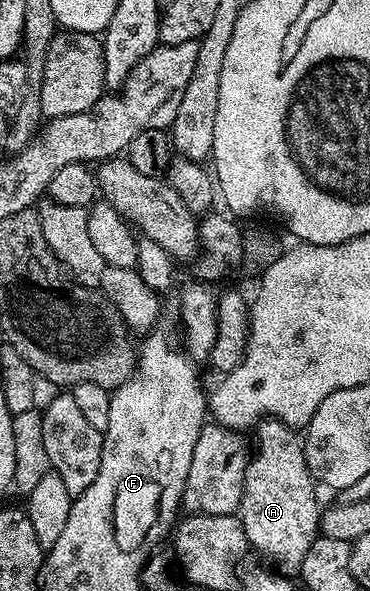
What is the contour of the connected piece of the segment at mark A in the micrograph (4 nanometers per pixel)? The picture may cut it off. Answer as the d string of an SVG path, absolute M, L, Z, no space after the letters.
M271 417L261 418L256 424L254 429L256 429L256 441L254 440L254 448L251 454L251 460L249 465L245 469L244 477L244 489L241 493L241 505L238 510L239 519L242 522L242 528L245 531L245 537L247 544L254 550L254 548L259 552L256 552L259 556L269 559L271 557L271 564L281 573L285 575L297 574L303 565L304 556L308 553L308 550L315 543L316 539L320 535L321 526L321 512L322 507L318 505L318 495L316 489L318 490L316 481L307 467L305 446L301 441L301 438L294 433L293 429L286 425L284 422L278 419L270 419Z

